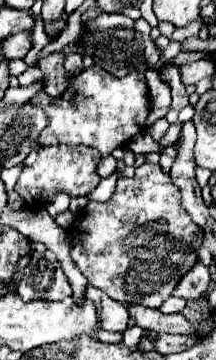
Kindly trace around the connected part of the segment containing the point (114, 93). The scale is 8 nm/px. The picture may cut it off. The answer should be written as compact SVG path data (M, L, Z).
M91 65L79 75L73 75L63 95L51 97L47 93L37 93L29 103L39 105L49 119L47 127L39 135L41 145L87 145L97 149L103 157L111 155L117 147L129 145L129 141L145 129L151 111L147 81L139 71L131 71L127 77L117 79L99 65Z

